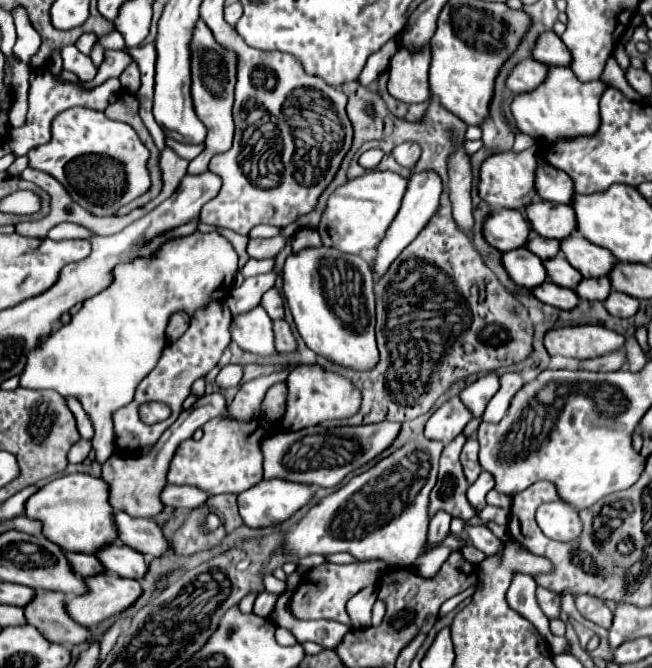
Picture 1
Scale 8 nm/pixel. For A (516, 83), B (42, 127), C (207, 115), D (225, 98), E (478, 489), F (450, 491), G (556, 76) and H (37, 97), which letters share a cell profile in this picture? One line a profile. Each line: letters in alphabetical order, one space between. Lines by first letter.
A
B H
C D
E
F
G

